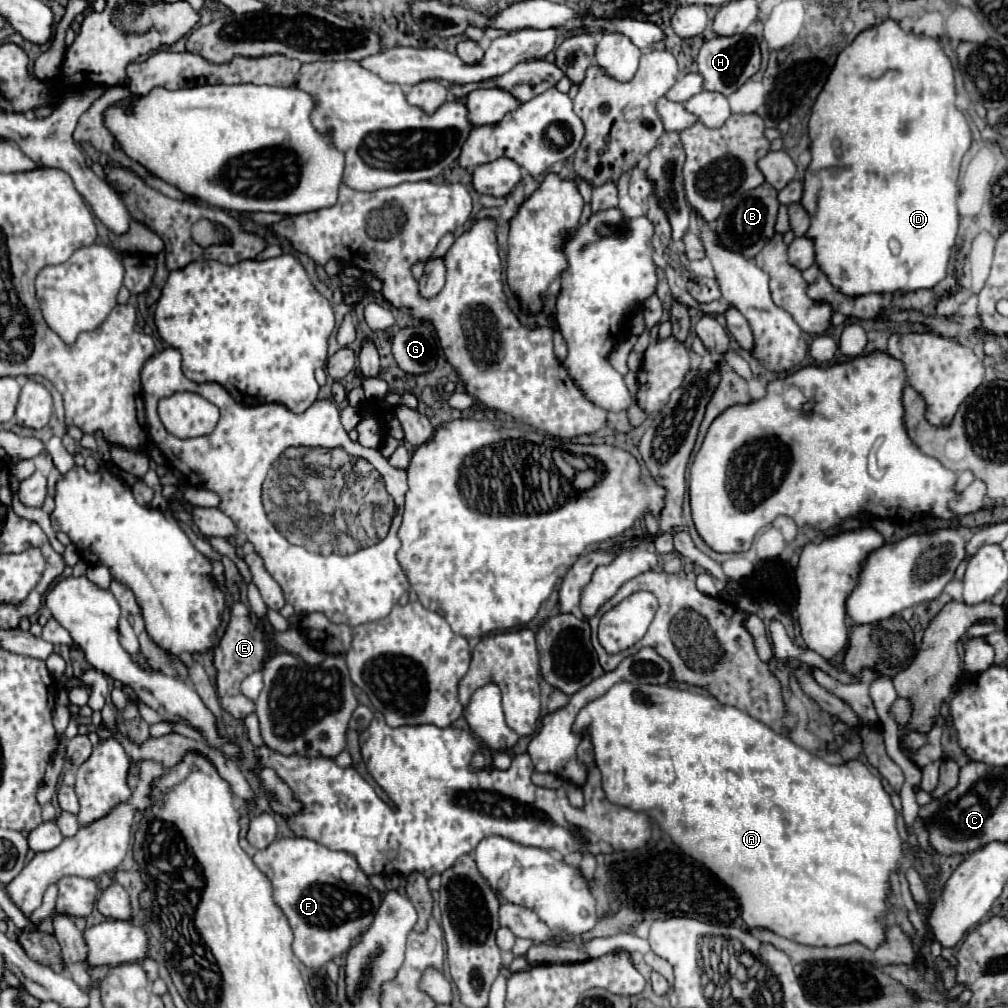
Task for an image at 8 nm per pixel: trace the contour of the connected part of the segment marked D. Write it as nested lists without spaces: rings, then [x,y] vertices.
[[[885,20],[871,30],[861,32],[837,58],[835,68],[829,74],[827,84],[823,86],[809,118],[809,138],[811,138],[811,164],[809,172],[821,178],[821,190],[817,196],[817,212],[811,218],[811,228],[807,238],[815,244],[815,262],[823,268],[823,274],[843,292],[845,296],[863,296],[863,294],[907,294],[917,290],[931,290],[947,276],[947,264],[951,250],[957,240],[957,178],[963,154],[971,146],[971,130],[965,116],[955,108],[955,78],[951,60],[943,54],[939,40],[919,38],[915,34],[905,34],[901,26],[893,20]]]

